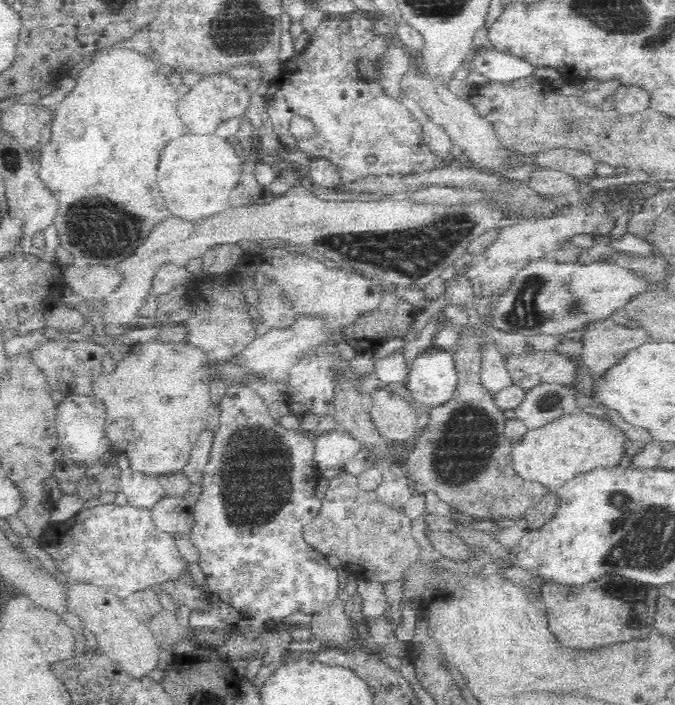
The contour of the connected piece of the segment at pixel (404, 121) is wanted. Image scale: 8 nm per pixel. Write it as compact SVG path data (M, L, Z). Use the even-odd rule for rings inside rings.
M356 12L345 17L352 27L351 34L340 31L341 18L327 17L312 34L308 45L301 53L296 53L282 63L275 78L270 82L266 97L266 108L274 132L281 145L286 145L308 157L327 158L338 166L342 182L372 174L402 174L402 172L422 172L434 168L433 150L422 144L422 124L414 118L412 112L396 98L384 92L381 74L376 60L389 50L387 39L374 31L373 18L369 13ZM296 115L310 118L316 132L314 138L296 140L288 132L288 124Z

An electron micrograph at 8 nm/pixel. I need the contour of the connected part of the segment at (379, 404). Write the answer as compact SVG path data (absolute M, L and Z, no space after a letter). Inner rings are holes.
M379 388L370 395L369 413L383 437L395 446L415 434L418 415L410 402L388 389Z

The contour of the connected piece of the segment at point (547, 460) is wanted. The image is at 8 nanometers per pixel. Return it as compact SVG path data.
M578 409L572 414L564 414L560 418L545 424L537 429L528 430L524 436L512 444L512 465L518 470L518 474L522 478L528 480L544 482L546 486L550 486L552 491L557 492L556 488L560 488L566 480L574 478L576 474L588 472L596 466L616 466L622 464L624 459L622 456L626 454L626 442L628 436L622 432L616 424L610 420L604 420L603 417L592 416L586 411Z

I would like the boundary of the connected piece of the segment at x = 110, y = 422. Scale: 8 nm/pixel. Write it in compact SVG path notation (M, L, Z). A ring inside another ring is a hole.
M156 337L149 342L136 344L134 347L130 347L129 355L123 360L116 362L116 368L113 371L102 371L99 375L96 375L92 381L93 395L102 401L105 406L106 413L106 432L105 437L110 442L111 450L124 452L129 460L129 467L132 470L148 474L148 475L166 475L174 471L182 471L182 468L188 464L188 458L190 458L190 450L194 448L200 432L206 428L206 418L208 418L208 409L210 408L210 372L212 372L212 362L208 360L208 356L194 344L186 344L186 342L156 342ZM142 348L142 354L146 358L150 358L154 362L154 366L138 366L138 350Z

